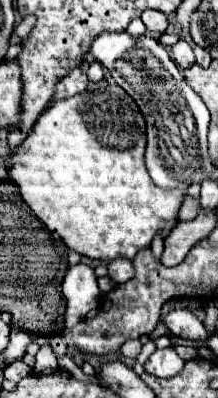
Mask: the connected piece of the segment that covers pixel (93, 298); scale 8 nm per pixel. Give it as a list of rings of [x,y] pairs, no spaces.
[[[84,263],[72,265],[62,281],[62,293],[66,297],[66,327],[72,327],[84,319],[90,309],[100,305],[94,269]]]

